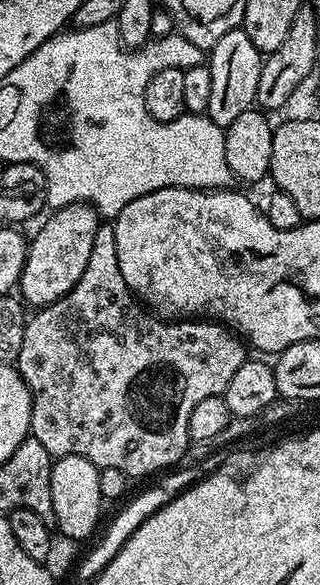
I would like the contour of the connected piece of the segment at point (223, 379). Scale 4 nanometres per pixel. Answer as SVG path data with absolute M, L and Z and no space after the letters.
M101 225L97 229L97 238L93 241L93 250L89 252L89 261L85 265L85 273L81 273L81 281L73 285L73 289L56 303L48 307L40 307L26 320L24 340L17 360L19 376L31 394L31 430L30 438L41 441L45 449L55 459L76 455L93 461L97 468L121 469L128 477L135 475L151 475L154 471L166 472L174 468L178 459L189 442L189 416L199 402L205 401L210 395L222 395L223 390L233 381L233 373L241 369L245 362L243 347L245 343L238 334L232 333L219 321L187 321L191 323L175 323L179 321L164 321L156 317L125 285L125 277L121 277L121 269L117 265L117 245L115 244L115 229L111 225Z

